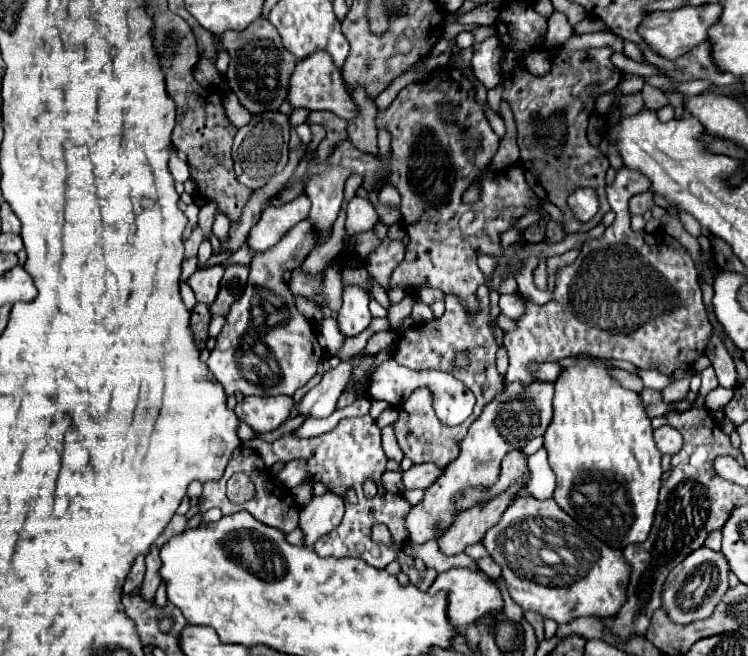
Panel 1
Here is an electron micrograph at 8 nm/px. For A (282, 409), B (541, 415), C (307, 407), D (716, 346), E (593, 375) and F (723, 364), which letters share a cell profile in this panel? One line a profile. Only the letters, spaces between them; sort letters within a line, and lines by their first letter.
A
B
C
D F
E

